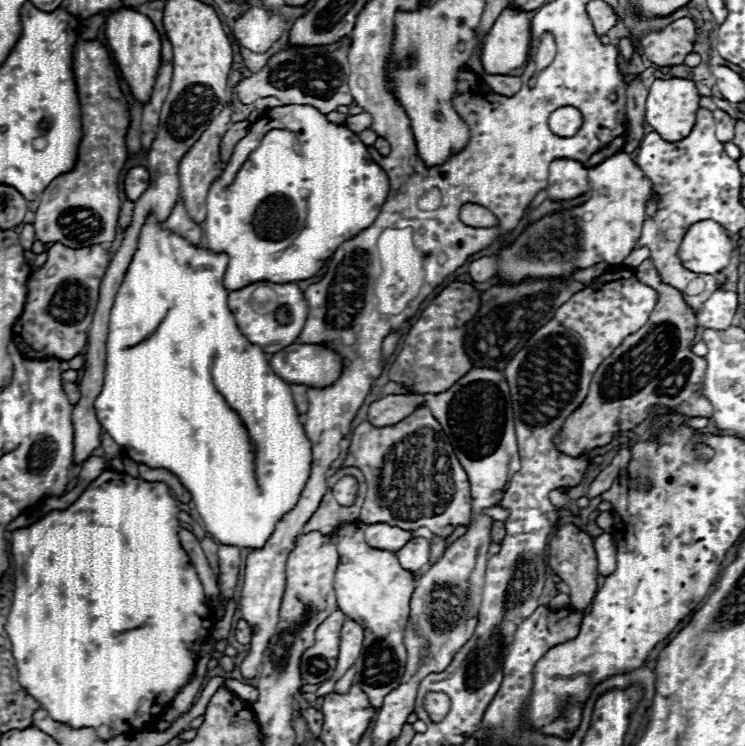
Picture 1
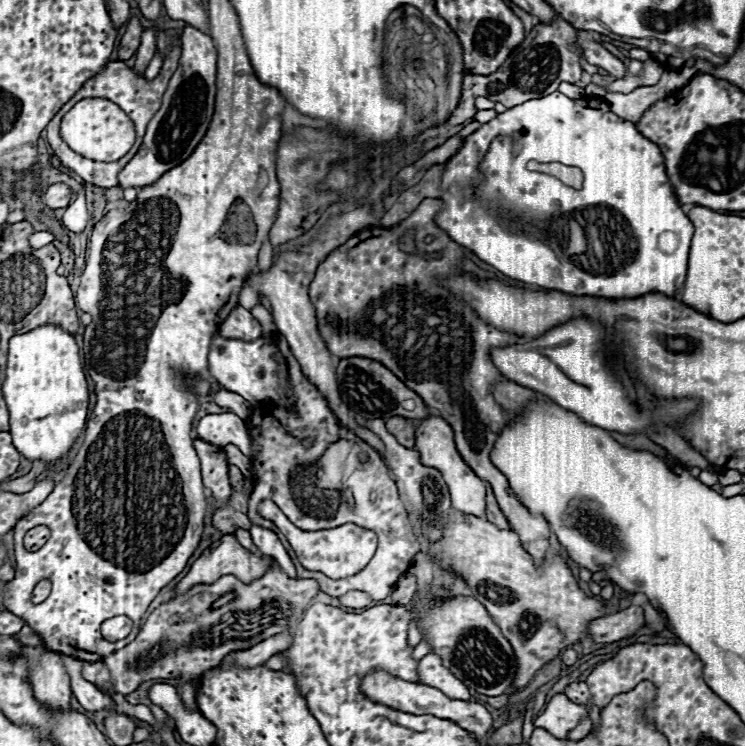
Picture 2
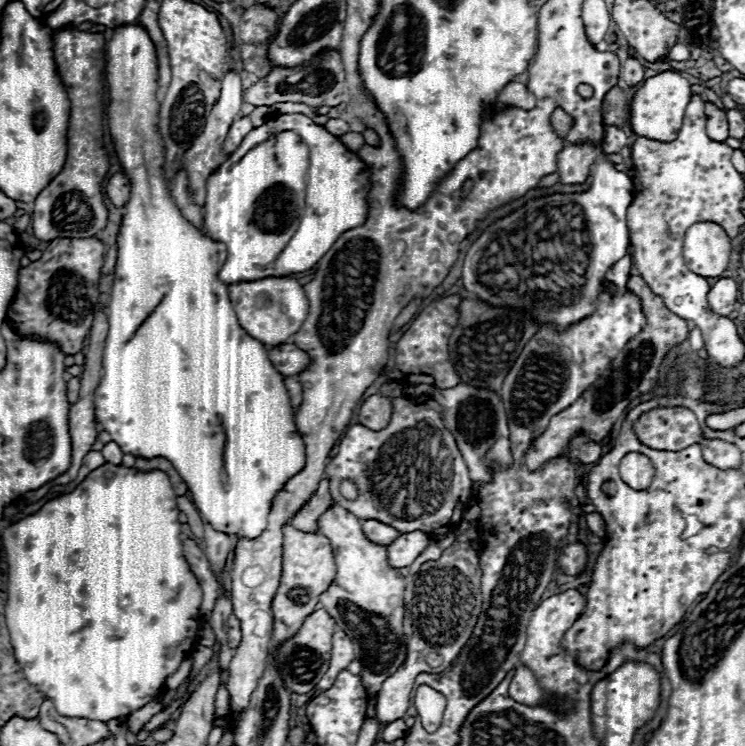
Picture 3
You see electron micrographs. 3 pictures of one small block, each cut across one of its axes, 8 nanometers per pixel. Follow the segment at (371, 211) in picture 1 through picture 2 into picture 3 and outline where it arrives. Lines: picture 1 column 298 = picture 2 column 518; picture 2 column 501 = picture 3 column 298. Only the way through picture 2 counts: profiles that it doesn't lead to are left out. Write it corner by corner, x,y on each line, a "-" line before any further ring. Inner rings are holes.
278,114
266,124
254,128
238,146
238,150
232,152
232,156
228,156
228,160
208,178
206,184
201,230
213,240
224,243
228,254
218,278
224,284
234,284
266,276
288,276
312,268
338,240
336,236
364,222
364,196
370,188
368,178
370,172
364,170
358,154
348,152
336,136
328,134
322,126
318,126
304,114
-
276,132
282,134
276,136
-
268,136
272,138
268,140
-
262,140
266,142
260,144
-
250,148
252,152
248,152
-
242,156
244,160
240,160
-
234,164
236,168
232,168
-
230,168
232,172
228,172
-
294,232
296,236
292,236
-
253,237
262,237
262,240
257,241
255,238
254,241
-
247,250
256,258
256,264
266,266
268,258
270,262
276,262
268,268
250,265

